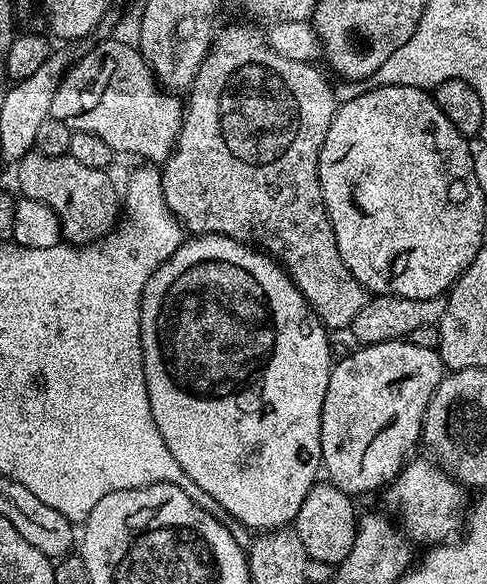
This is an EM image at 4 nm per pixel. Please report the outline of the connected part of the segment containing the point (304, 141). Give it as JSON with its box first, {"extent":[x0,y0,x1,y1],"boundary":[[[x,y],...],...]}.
{"extent":[160,22,367,328],"boundary":[[[252,22],[233,23],[230,27],[225,27],[216,32],[213,46],[210,47],[203,65],[197,71],[197,76],[193,78],[192,87],[188,88],[189,103],[183,109],[181,121],[181,132],[177,138],[177,144],[173,147],[172,153],[165,160],[160,168],[162,179],[163,197],[169,206],[169,212],[180,220],[181,226],[186,232],[194,236],[199,235],[226,235],[232,239],[238,239],[240,243],[256,245],[267,255],[272,255],[278,260],[285,271],[293,279],[303,297],[313,308],[314,315],[325,324],[326,328],[333,327],[348,328],[349,323],[363,309],[367,292],[358,279],[343,265],[343,257],[339,257],[339,245],[335,243],[335,233],[331,229],[329,214],[323,201],[321,192],[321,182],[319,181],[319,153],[323,149],[323,141],[327,137],[327,129],[331,129],[331,121],[335,117],[338,109],[337,98],[333,92],[334,84],[328,83],[319,72],[316,71],[312,62],[293,61],[288,57],[283,57],[277,53],[269,44],[266,32],[260,26]]]}

